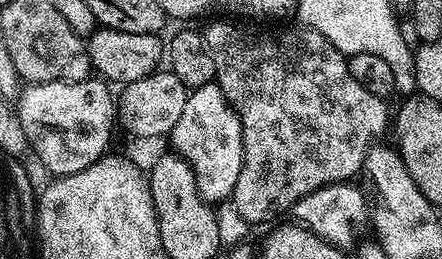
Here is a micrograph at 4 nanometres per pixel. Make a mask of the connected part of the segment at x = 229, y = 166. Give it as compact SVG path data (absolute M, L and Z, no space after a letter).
M205 84L191 91L188 102L184 102L180 122L176 122L169 139L174 140L173 149L192 166L203 198L208 202L226 202L233 197L236 178L240 178L240 166L244 162L242 118L220 85Z

